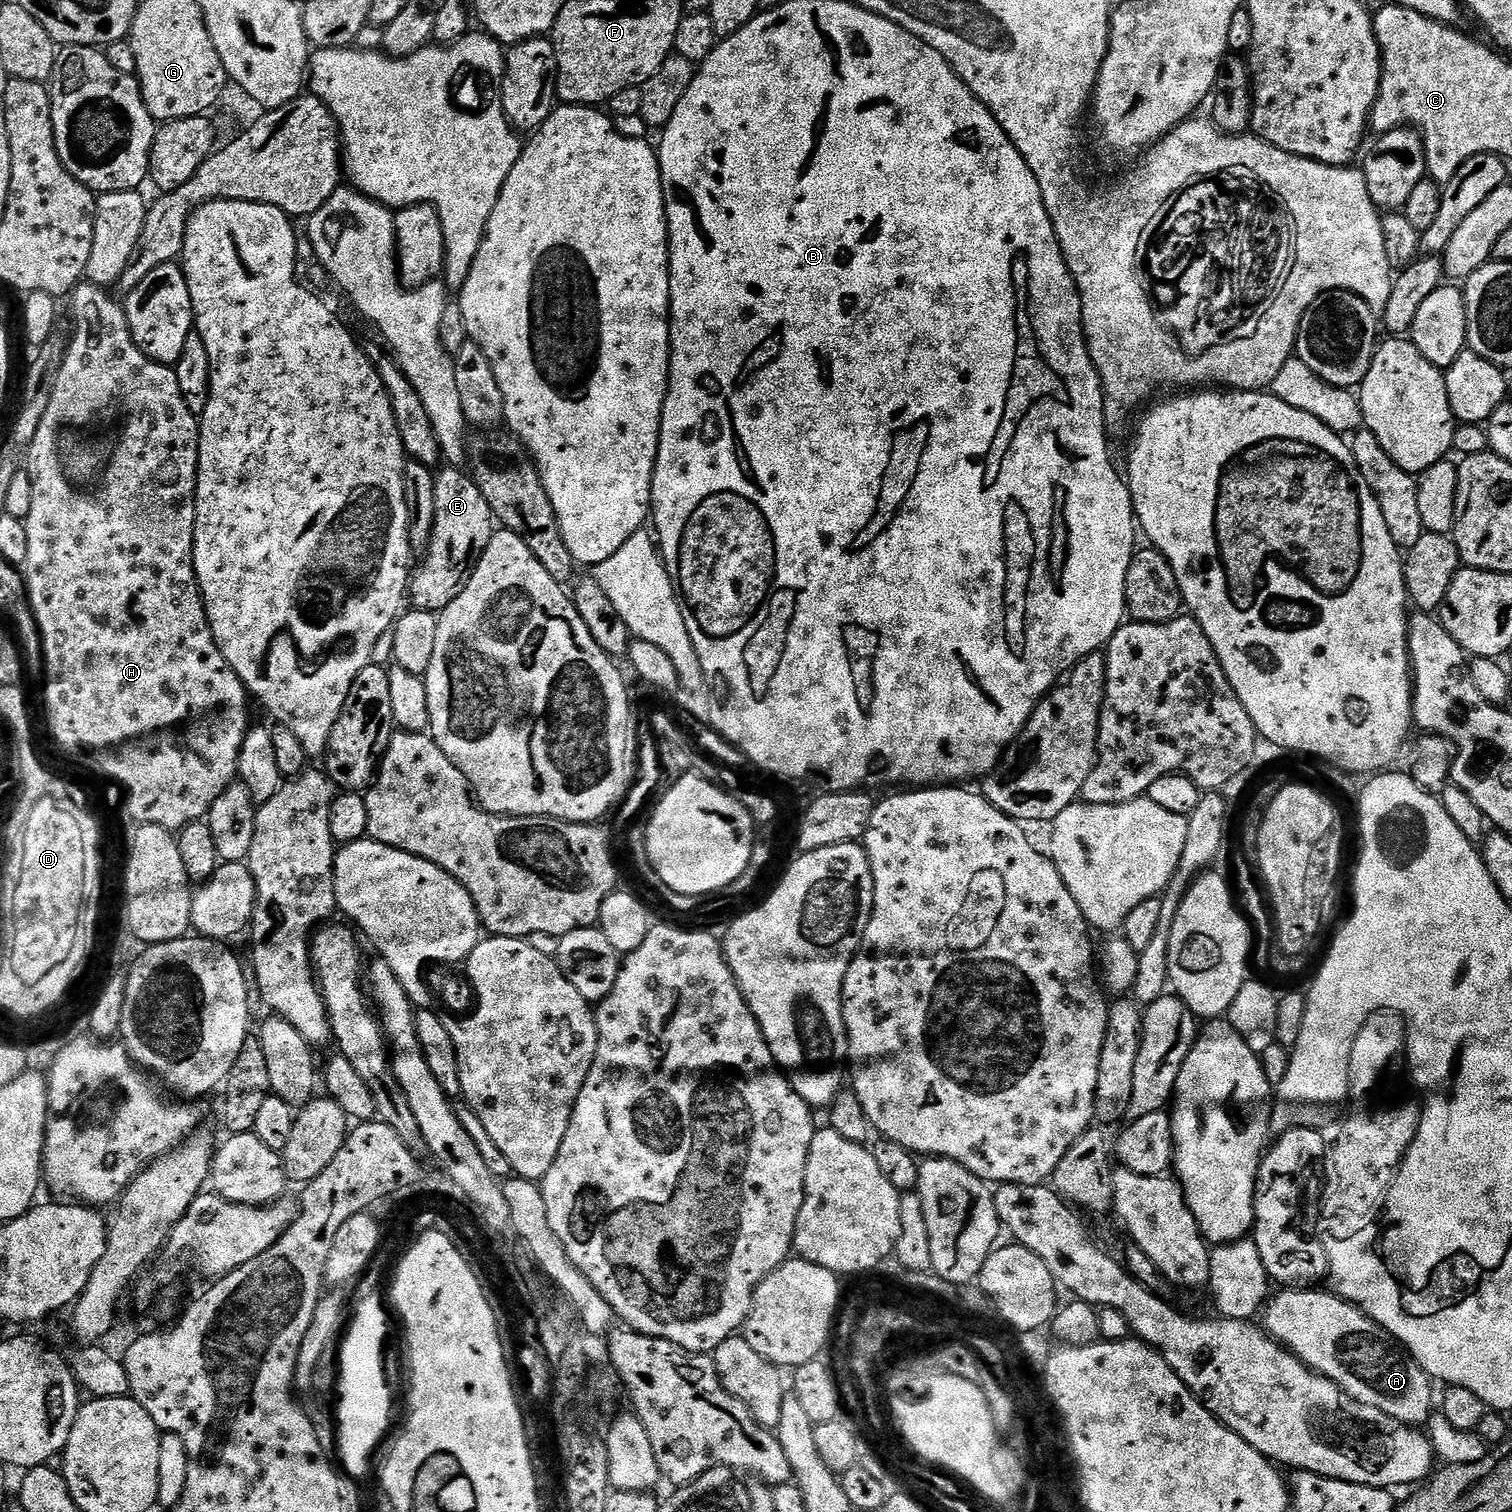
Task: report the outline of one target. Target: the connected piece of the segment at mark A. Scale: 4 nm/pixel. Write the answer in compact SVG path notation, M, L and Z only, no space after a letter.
M1280 1290L1280 1293L1278 1293L1277 1296L1275 1293L1275 1295L1267 1301L1266 1311L1262 1316L1262 1324L1268 1335L1271 1336L1273 1340L1277 1340L1277 1342L1284 1345L1289 1352L1296 1355L1296 1357L1298 1357L1298 1359L1308 1368L1313 1368L1319 1376L1325 1376L1327 1380L1334 1381L1335 1384L1344 1391L1345 1397L1347 1397L1349 1401L1357 1400L1358 1403L1365 1404L1366 1407L1373 1408L1374 1411L1381 1412L1382 1415L1389 1416L1390 1419L1396 1420L1392 1422L1395 1422L1400 1426L1427 1425L1429 1417L1432 1416L1434 1412L1434 1396L1432 1400L1432 1387L1434 1387L1434 1384L1428 1373L1422 1370L1422 1366L1418 1366L1418 1362L1409 1354L1407 1348L1401 1346L1378 1322L1371 1320L1361 1308L1354 1306L1349 1302L1349 1300L1343 1300L1343 1298L1341 1298L1335 1291L1316 1291L1320 1290Z

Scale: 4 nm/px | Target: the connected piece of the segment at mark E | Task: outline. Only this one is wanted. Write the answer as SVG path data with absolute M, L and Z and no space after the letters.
M444 466L435 473L436 485L434 486L434 530L428 539L428 547L423 553L424 561L415 565L410 576L410 604L413 609L422 612L443 612L458 594L470 582L476 563L482 558L486 546L490 546L494 535L494 517L486 498L482 498L482 490L478 490L476 481L467 471L456 466Z

